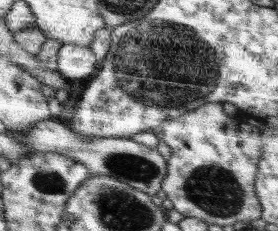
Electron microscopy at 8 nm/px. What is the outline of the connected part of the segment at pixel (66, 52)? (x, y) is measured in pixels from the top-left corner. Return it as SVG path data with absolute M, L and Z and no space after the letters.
M62 44L58 52L57 66L64 78L69 81L90 78L98 68L98 61L89 47Z

